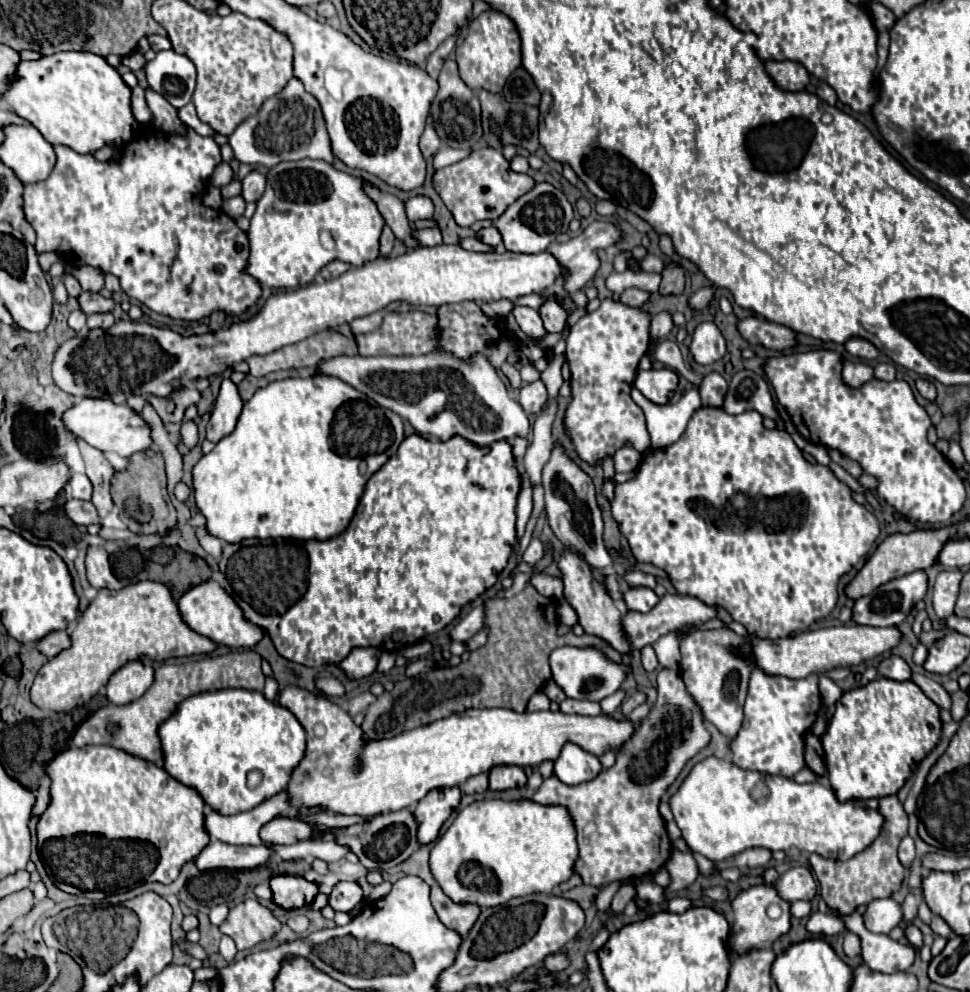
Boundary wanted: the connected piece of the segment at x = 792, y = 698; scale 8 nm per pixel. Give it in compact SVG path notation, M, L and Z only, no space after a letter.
M755 668L745 698L745 720L737 738L731 742L733 762L743 770L793 778L793 774L805 766L803 734L813 726L819 708L821 694L815 674L791 680L783 676L767 676Z

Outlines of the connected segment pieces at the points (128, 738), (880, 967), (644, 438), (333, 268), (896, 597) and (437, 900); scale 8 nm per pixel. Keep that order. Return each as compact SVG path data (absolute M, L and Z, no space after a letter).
M251 650L229 652L223 656L211 656L203 660L185 662L185 664L163 664L155 670L155 682L139 700L125 706L107 704L99 708L77 728L73 742L77 746L85 746L85 744L115 746L119 750L125 750L131 756L163 766L163 752L161 752L157 728L163 720L167 720L173 714L173 710L185 698L199 692L223 690L223 688L245 688L245 690L261 692L263 684L265 684L265 676L261 672L261 656Z
M823 900L819 902L819 910L843 920L847 930L861 936L861 946L863 946L861 956L871 970L891 974L891 972L899 972L899 970L903 972L913 964L913 960L915 960L915 948L913 946L895 942L885 934L869 932L863 926L863 918L859 912L851 912L851 916L839 916L839 912L835 912L833 908L827 908L827 904Z
M611 298L603 300L595 312L585 314L569 328L565 354L571 368L573 400L567 408L565 424L585 462L597 464L603 456L613 454L627 442L633 448L639 448L639 452L645 452L651 446L643 410L629 396L637 364L647 352L649 342L649 314L613 302Z
M335 260L335 262L327 264L327 266L321 270L321 278L325 278L325 280L329 280L329 278L337 278L337 276L341 276L343 272L347 272L349 268L351 268L351 264Z
M923 570L905 574L901 578L895 578L883 586L879 586L875 592L869 596L863 596L855 600L853 606L853 622L861 626L895 626L907 618L907 614L913 610L913 606L923 600L927 594L927 574Z
M435 884L431 888L431 904L439 916L439 920L455 930L461 938L467 936L471 930L471 924L475 924L479 916L479 906L477 904L455 904L451 898L445 896L445 892Z

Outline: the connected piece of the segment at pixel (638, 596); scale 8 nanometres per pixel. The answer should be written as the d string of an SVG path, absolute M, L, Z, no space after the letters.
M625 588L623 596L627 608L637 612L649 612L659 602L657 594L651 588Z

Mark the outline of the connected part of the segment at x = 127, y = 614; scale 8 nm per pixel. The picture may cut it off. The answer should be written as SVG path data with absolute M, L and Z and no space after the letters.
M137 582L117 592L99 590L71 632L71 646L49 658L37 672L29 690L31 702L41 710L69 712L89 702L99 688L129 660L165 660L207 654L215 644L193 632L181 618L165 584Z

